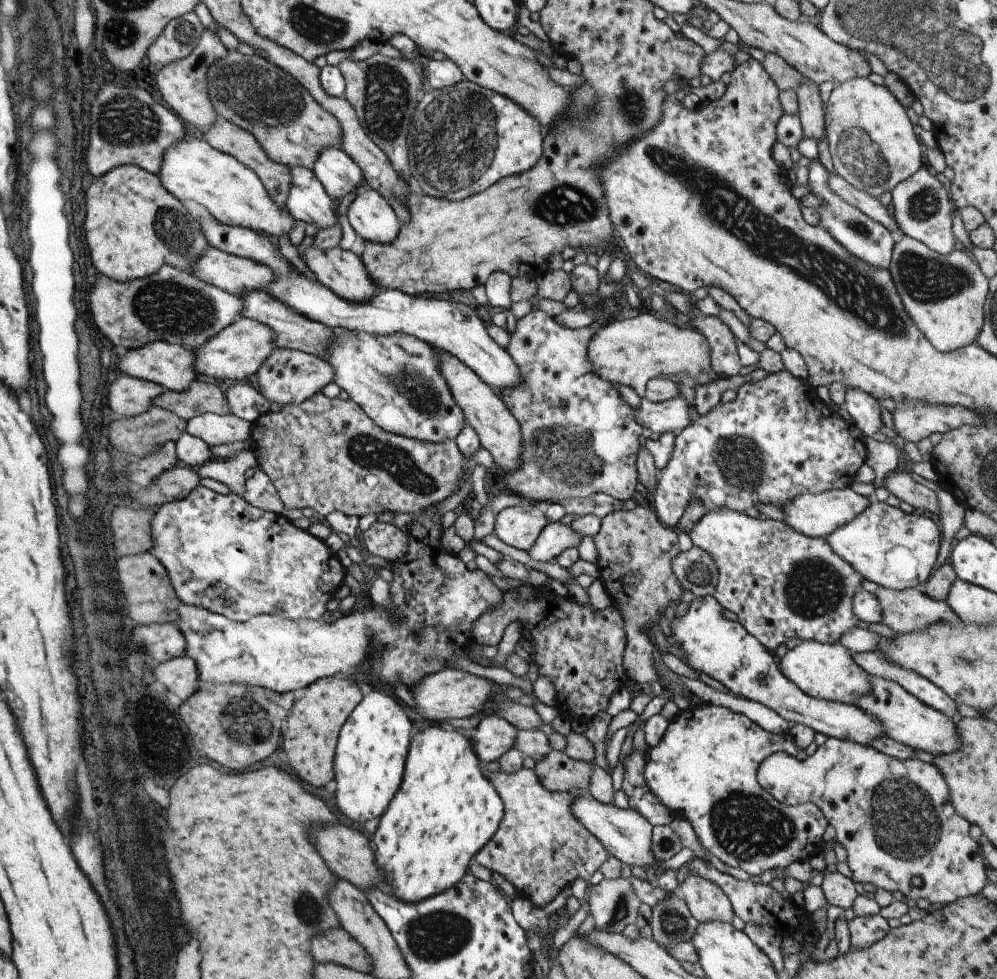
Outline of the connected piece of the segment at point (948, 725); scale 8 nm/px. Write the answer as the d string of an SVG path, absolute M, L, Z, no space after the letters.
M870 675L869 682L869 693L853 701L851 705L877 719L881 723L881 730L885 731L885 737L912 749L927 751L932 755L948 755L959 748L961 744L957 734L959 724L922 703L892 680Z

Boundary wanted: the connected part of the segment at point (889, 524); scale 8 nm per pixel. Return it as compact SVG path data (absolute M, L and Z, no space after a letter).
M874 499L861 514L824 539L830 549L864 579L898 591L926 582L936 568L941 545L940 528L932 518L906 514L899 507Z

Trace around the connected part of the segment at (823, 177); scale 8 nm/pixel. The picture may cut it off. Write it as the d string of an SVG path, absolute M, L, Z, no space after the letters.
M819 158L811 159L808 167L808 188L813 199L814 207L820 214L818 227L825 229L834 241L842 246L852 257L863 261L865 264L879 270L890 267L891 257L895 241L891 233L875 222L872 218L866 217L856 206L850 205L844 198L833 193L829 186L829 174Z

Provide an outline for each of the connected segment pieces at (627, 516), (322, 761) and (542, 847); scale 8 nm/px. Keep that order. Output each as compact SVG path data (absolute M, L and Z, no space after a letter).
M636 506L632 510L620 510L612 512L601 520L600 531L593 537L598 550L598 571L600 580L609 597L616 602L616 608L623 616L625 622L625 632L627 633L627 644L623 655L623 666L630 680L635 681L638 686L644 683L651 684L659 682L661 677L656 671L653 652L654 645L650 642L647 634L642 629L652 630L652 622L659 622L660 611L665 612L665 608L672 600L679 606L679 598L684 590L680 587L678 580L671 570L673 559L681 552L677 534L660 523L654 510L646 506Z
M333 675L316 680L306 689L304 698L293 705L286 719L282 744L288 764L302 782L325 786L334 778L333 761L340 730L364 694L363 688L352 677Z
M521 769L518 773L504 773L498 772L487 772L484 770L485 778L494 786L496 792L500 796L504 806L504 813L502 821L498 826L498 831L492 836L492 839L474 856L476 862L485 868L488 868L492 873L497 872L501 874L508 883L511 883L520 896L524 899L530 900L534 905L538 907L544 907L545 904L550 903L564 888L571 886L577 878L583 878L589 880L589 878L598 871L604 862L608 860L610 854L604 849L604 846L592 835L588 830L582 826L580 822L572 815L570 811L571 803L573 798L579 794L578 789L572 791L550 791L547 790L536 777L534 770Z

